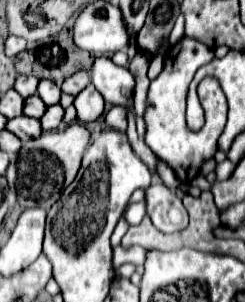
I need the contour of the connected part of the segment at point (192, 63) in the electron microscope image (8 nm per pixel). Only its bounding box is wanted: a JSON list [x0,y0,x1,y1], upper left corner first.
[144,37,220,183]

